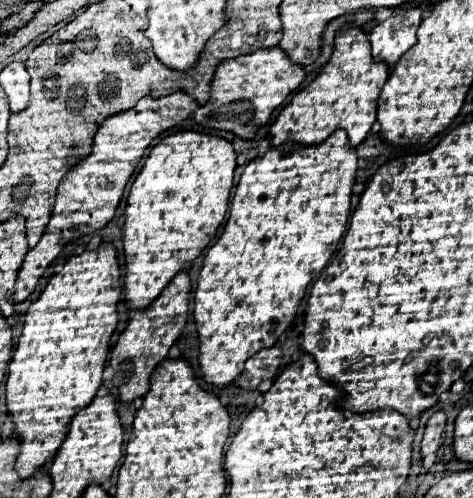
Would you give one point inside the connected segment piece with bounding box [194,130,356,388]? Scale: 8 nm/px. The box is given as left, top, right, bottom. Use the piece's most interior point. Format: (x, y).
(289, 212)

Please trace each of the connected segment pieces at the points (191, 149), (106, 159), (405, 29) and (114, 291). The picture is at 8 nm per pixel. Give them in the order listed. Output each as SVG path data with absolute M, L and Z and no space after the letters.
M176 132L166 138L158 146L154 146L146 158L142 172L136 176L130 188L126 212L124 212L124 258L126 258L126 274L124 274L124 300L130 310L146 310L152 300L160 296L164 286L188 264L202 254L202 250L212 242L220 224L224 222L232 178L236 168L236 152L224 138L206 136L200 132Z
M176 92L176 94L164 96L164 98L142 98L132 110L108 118L100 126L100 130L94 138L92 154L86 156L84 160L80 160L80 164L76 168L72 168L58 186L52 220L50 220L40 244L36 244L36 248L28 250L28 254L24 258L24 264L22 264L18 280L16 280L14 302L24 302L34 292L34 288L38 286L38 280L44 276L46 268L58 258L58 254L62 252L62 248L68 242L104 228L114 218L114 212L124 194L124 188L126 188L130 176L134 174L134 170L138 168L138 162L144 156L146 148L152 144L152 140L156 136L182 124L196 108L198 108L198 102L184 92Z
M408 8L406 12L394 12L388 20L376 24L368 36L372 58L388 64L390 68L396 66L400 56L416 42L420 22L420 8Z
M100 244L98 250L84 252L80 256L68 258L62 274L50 278L48 286L32 303L26 313L22 336L16 346L16 356L8 364L6 380L6 406L12 422L16 426L16 436L20 442L20 454L16 460L18 476L32 478L40 468L54 460L60 450L68 426L78 410L86 408L102 386L102 372L108 358L110 338L118 324L118 300L120 300L120 268L116 260L116 250L112 244Z

